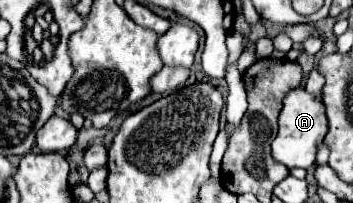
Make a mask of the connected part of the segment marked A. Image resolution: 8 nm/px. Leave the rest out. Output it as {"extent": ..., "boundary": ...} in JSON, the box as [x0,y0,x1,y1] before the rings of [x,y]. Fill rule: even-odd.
{"extent":[271,87,327,169],"boundary":[[[303,87],[293,89],[287,93],[283,101],[283,109],[279,115],[279,133],[271,143],[271,155],[277,163],[283,163],[289,169],[291,167],[309,169],[315,163],[317,143],[323,141],[325,135],[327,135],[327,115],[323,101],[317,101]]]}

